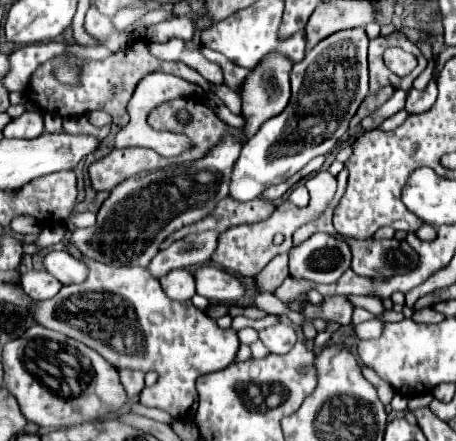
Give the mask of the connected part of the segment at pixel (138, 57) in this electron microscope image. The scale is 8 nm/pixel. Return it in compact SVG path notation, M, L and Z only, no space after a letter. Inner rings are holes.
M138 38L130 44L130 48L120 50L110 54L108 58L100 60L100 62L88 62L84 68L84 74L80 78L78 86L66 86L66 84L58 84L58 80L52 76L52 64L42 64L30 78L30 100L34 104L40 106L40 110L44 112L52 112L58 116L84 116L88 112L94 110L104 110L108 112L112 118L120 118L126 114L126 106L130 102L130 96L136 88L136 84L150 72L166 72L166 74L174 74L178 78L184 78L188 82L200 84L204 90L212 90L216 92L216 96L230 108L232 114L242 114L242 100L238 98L238 94L234 94L228 86L214 86L210 82L206 82L198 72L194 72L192 68L188 68L182 62L164 62L158 60L150 54L148 50L148 40L146 38Z

